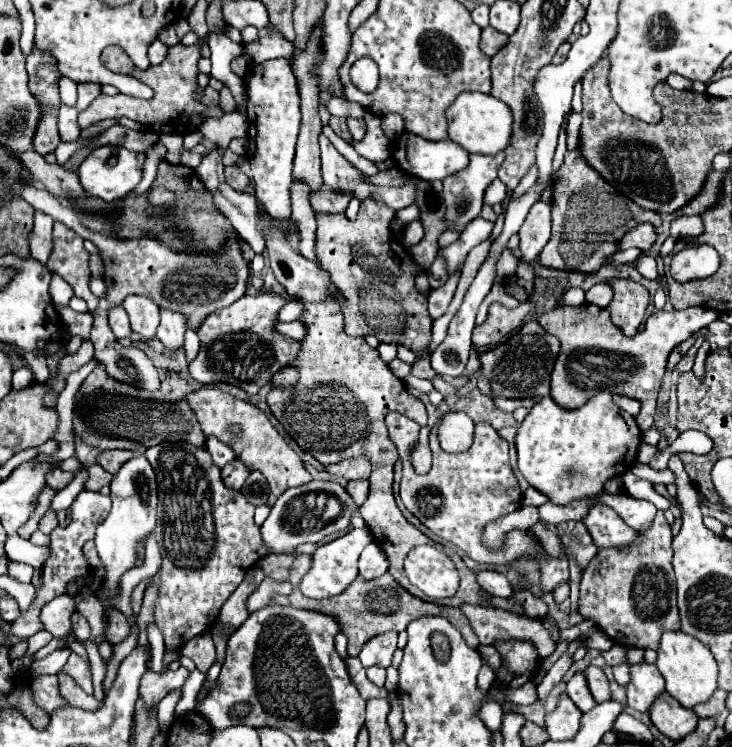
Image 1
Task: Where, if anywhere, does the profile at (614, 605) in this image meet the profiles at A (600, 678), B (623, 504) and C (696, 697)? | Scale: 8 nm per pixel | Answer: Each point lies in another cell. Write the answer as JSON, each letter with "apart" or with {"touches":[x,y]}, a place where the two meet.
{"A":"apart","B":{"touches":[651,524]},"C":{"touches":[663,634]}}

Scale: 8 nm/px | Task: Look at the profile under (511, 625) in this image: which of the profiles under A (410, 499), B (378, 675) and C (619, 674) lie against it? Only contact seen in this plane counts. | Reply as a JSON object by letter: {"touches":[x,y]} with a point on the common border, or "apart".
{"A":"apart","B":"apart","C":"apart"}

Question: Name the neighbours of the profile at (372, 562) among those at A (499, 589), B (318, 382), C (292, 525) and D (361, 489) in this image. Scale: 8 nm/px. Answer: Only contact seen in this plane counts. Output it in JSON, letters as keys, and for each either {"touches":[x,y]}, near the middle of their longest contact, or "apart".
{"A":"apart","B":{"touches":[384,554]},"C":"apart","D":"apart"}

